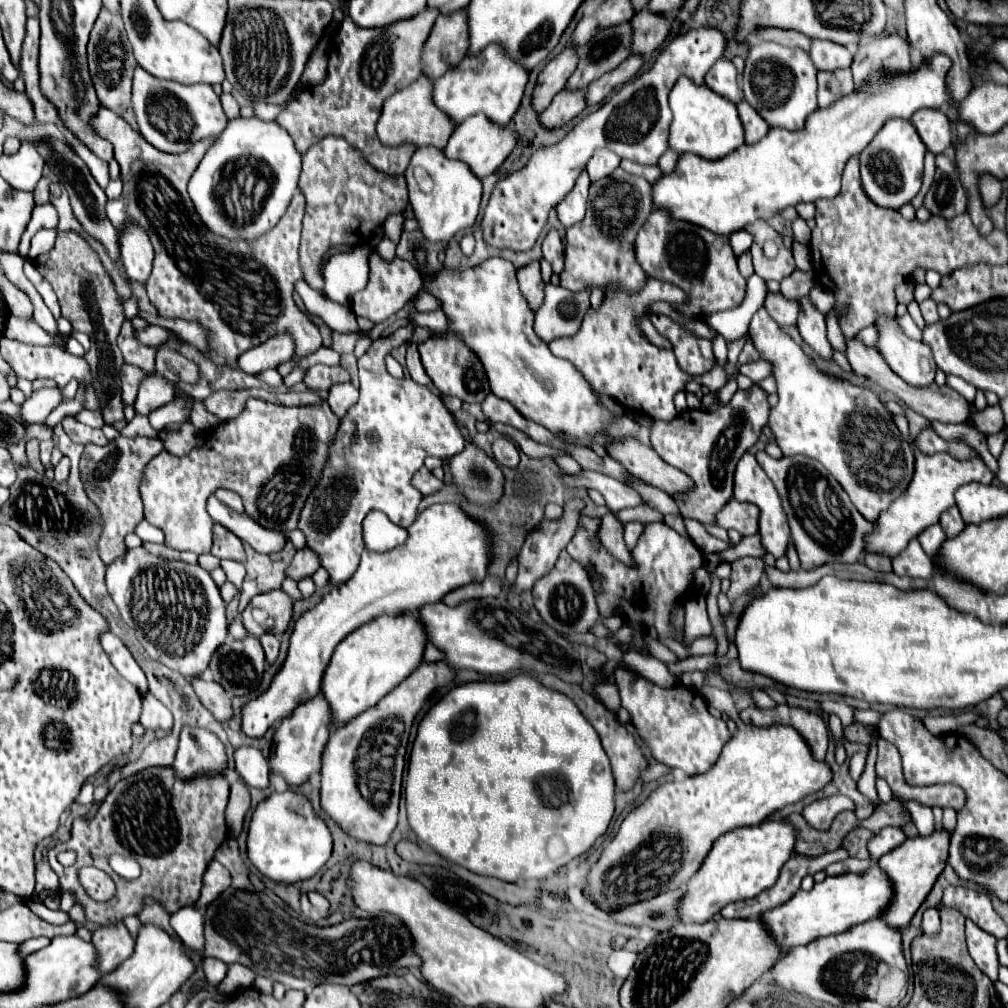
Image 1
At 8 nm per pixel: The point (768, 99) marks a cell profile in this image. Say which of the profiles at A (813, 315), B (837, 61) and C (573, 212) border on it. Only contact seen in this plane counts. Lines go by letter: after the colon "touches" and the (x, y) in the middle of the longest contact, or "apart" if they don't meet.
A: apart
B: touches (812, 62)
C: apart

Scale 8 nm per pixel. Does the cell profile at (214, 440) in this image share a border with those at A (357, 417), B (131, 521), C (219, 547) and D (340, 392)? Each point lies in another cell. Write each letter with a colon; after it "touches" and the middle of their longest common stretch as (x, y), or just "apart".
A: touches (322, 472)
B: touches (141, 483)
C: touches (212, 537)
D: touches (332, 409)

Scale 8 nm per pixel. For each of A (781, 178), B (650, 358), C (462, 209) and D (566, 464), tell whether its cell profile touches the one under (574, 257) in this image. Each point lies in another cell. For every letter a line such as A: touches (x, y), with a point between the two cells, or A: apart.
A: touches (651, 196)
B: touches (626, 290)
C: apart
D: apart

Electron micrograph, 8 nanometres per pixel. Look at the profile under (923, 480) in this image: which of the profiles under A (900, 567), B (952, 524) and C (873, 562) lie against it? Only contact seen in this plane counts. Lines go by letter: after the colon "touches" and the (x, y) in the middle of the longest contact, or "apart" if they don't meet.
A: touches (904, 548)
B: touches (944, 511)
C: touches (878, 554)

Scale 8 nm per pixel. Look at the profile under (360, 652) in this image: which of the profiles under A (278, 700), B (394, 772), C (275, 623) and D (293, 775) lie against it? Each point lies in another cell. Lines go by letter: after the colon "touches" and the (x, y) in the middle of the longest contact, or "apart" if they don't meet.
A: touches (353, 631)
B: touches (377, 701)
C: apart
D: touches (329, 709)

